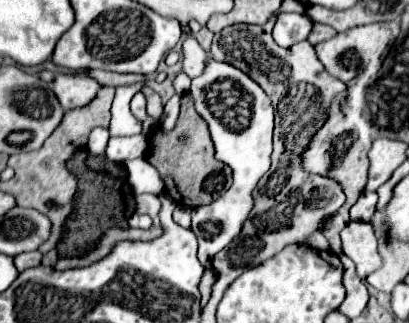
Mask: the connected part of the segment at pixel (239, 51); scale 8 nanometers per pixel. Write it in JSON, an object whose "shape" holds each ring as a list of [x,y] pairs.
{"shape":[[[272,22],[245,28],[248,30],[246,40],[222,40],[222,36],[216,34],[212,41],[212,56],[234,64],[262,86],[262,90],[276,102],[276,122],[294,122],[294,130],[318,130],[326,120],[332,96],[346,90],[346,84],[326,72],[310,42],[304,40],[292,48],[280,48],[272,40]]]}

